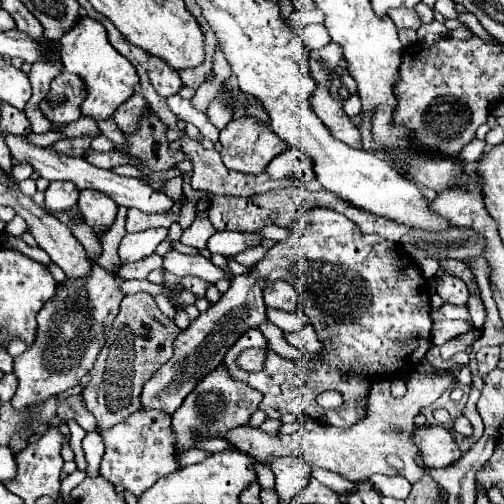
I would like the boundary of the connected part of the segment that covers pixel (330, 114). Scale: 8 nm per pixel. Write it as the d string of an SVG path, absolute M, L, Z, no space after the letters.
M319 86L313 92L311 98L311 106L313 112L323 120L323 124L329 128L329 132L333 136L337 136L341 142L353 146L353 148L361 148L361 134L359 128L355 126L355 122L343 112L341 102L329 92L329 88Z

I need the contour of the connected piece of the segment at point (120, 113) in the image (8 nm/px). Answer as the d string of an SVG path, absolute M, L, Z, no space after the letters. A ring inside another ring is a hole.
M131 96L123 104L119 104L113 118L115 118L115 122L117 122L117 126L121 128L123 134L131 134L135 130L137 118L145 112L145 108L147 108L147 104L141 96Z

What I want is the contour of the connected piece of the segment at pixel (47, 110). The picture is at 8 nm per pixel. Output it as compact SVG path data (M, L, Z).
M61 72L49 88L49 94L39 102L41 114L55 126L65 126L81 116L81 102L85 100L85 86L75 74Z

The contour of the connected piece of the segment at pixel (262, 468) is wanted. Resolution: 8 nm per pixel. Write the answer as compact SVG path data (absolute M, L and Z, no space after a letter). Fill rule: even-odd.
M255 464L255 466L257 466L257 474L259 474L261 488L273 488L275 486L275 476L273 476L271 468L265 466L265 464Z

